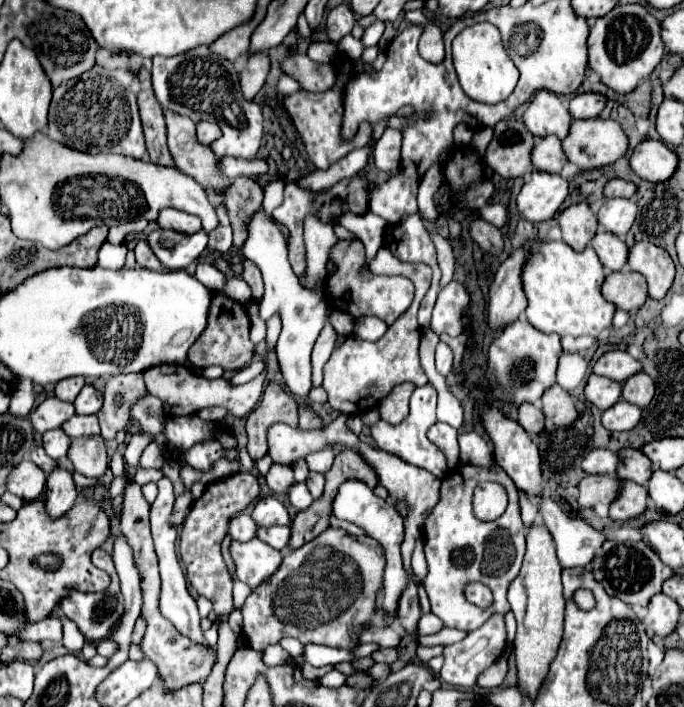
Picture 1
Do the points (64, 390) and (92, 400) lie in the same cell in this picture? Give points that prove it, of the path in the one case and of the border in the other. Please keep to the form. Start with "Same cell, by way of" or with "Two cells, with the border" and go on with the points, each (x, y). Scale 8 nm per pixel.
Two cells, with the border (73, 402), (76, 400), (76, 397), (78, 397), (78, 393), (80, 393), (80, 391), (84, 388), (84, 385), (87, 385), (89, 382)

